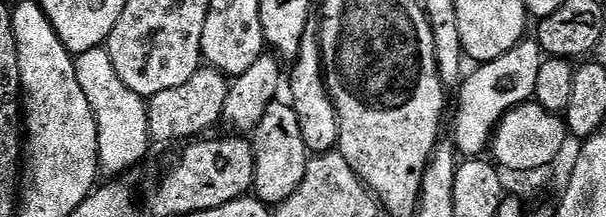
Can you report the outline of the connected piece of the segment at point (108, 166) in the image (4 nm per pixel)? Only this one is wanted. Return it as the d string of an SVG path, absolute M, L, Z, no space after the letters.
M106 46L94 47L74 56L77 81L89 97L89 105L95 114L99 130L99 165L104 172L127 171L134 163L139 163L147 155L147 146L153 140L147 124L147 104L144 96L133 93L117 77L109 61Z

